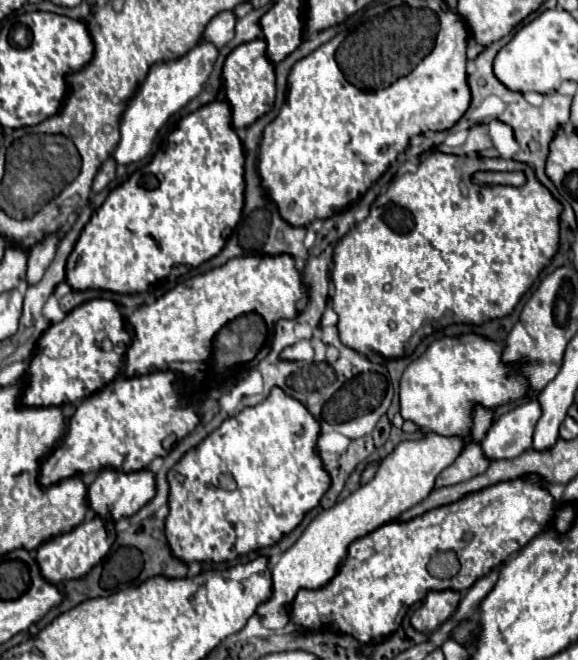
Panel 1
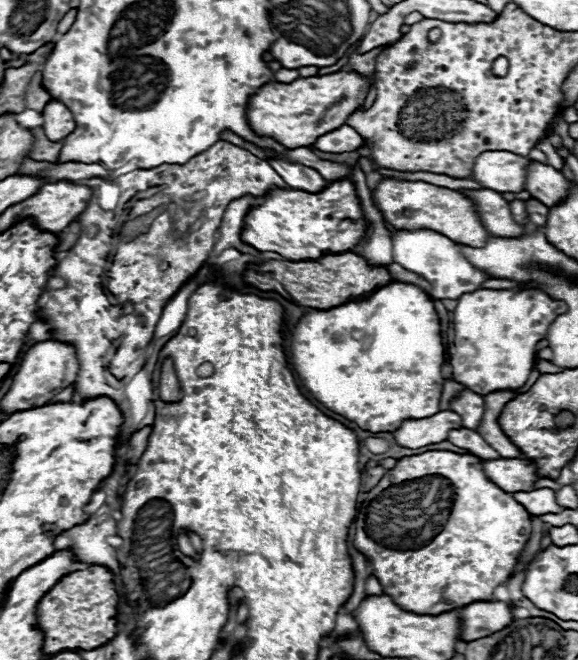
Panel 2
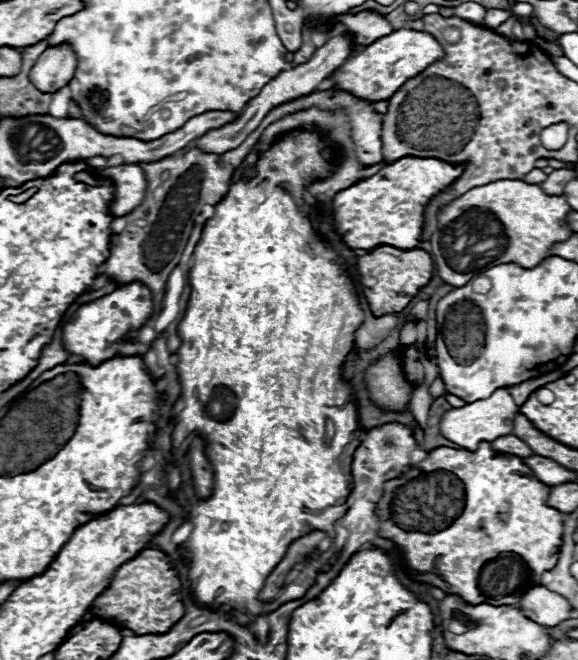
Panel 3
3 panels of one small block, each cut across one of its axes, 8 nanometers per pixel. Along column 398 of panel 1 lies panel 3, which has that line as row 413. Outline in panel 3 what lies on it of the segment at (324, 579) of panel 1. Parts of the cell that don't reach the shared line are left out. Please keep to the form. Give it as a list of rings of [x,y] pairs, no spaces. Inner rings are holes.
[[[498,388],[498,392],[494,392],[486,400],[476,400],[462,408],[450,408],[448,412],[444,412],[444,416],[440,420],[440,434],[444,438],[448,438],[450,442],[458,444],[460,448],[476,450],[478,444],[484,440],[492,442],[498,436],[512,434],[512,422],[514,422],[516,412],[518,412],[518,406],[514,404],[508,388]]]

